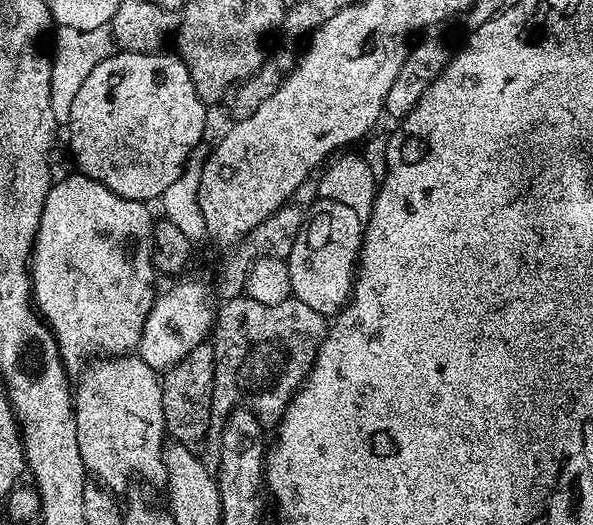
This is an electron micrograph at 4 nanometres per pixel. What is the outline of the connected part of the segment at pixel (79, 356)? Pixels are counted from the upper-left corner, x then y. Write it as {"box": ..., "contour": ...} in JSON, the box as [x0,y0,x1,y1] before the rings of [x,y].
{"box":[31,174,155,369],"contour":[[[80,174],[65,176],[62,180],[60,177],[47,194],[31,257],[33,303],[45,323],[52,328],[61,349],[61,359],[70,369],[84,369],[87,361],[98,354],[132,353],[141,343],[143,326],[155,299],[155,216],[149,213],[149,208],[144,200],[123,198],[91,177]]]}

